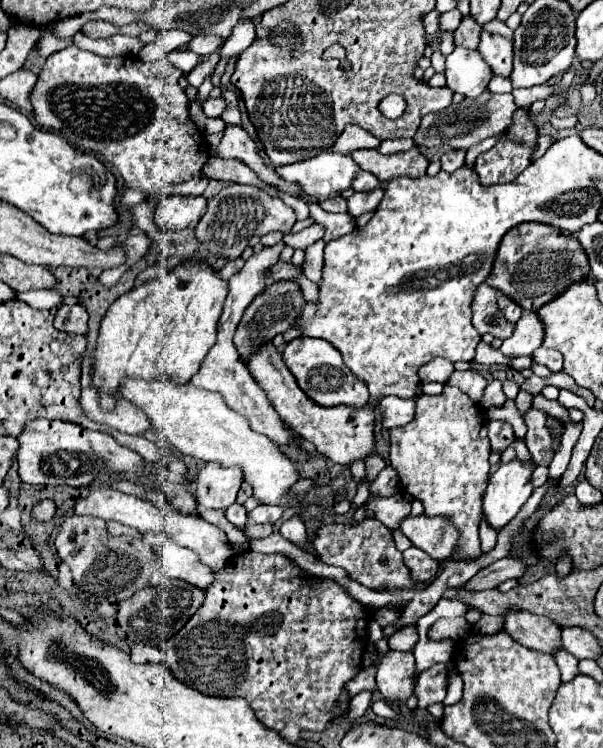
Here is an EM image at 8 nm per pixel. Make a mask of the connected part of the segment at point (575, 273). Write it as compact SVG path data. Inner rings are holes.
M519 224L505 234L505 240L501 240L493 276L489 276L487 284L507 296L513 296L513 300L517 300L523 310L533 312L561 296L569 286L585 282L587 276L587 252L579 240L573 238L573 234L565 234L563 230L549 224Z

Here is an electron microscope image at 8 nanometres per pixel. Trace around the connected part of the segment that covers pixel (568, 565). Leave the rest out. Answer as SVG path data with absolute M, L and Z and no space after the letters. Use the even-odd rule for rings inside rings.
M567 553L562 554L555 568L559 576L563 576L563 578L569 576L573 569L570 555Z

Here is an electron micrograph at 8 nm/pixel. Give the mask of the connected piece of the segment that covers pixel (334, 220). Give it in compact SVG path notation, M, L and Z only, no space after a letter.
M309 204L309 210L311 210L311 218L325 226L323 240L326 243L340 238L345 233L351 233L351 230L355 228L355 218L351 218L349 212L345 212L345 214L329 214L329 212L323 212L319 208L319 204Z

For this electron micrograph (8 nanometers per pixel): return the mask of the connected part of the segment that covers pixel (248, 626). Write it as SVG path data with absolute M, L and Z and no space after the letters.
M245 550L245 552L227 560L225 568L221 572L217 572L217 582L213 582L213 588L207 588L203 606L193 614L193 618L185 624L185 628L181 628L181 632L177 632L177 636L173 636L171 640L167 640L163 644L163 652L167 656L165 664L173 670L177 680L181 680L183 684L187 684L189 688L193 688L197 692L203 692L209 696L219 696L219 698L229 698L229 696L245 698L253 706L257 720L275 732L281 732L289 722L297 724L303 730L321 732L327 728L329 720L343 714L343 710L339 708L337 702L339 702L341 688L345 686L345 682L349 682L361 670L363 652L365 652L367 642L369 642L367 640L369 620L371 620L369 608L363 606L361 602L357 602L355 598L351 598L351 594L341 584L337 584L335 580L301 574L301 568L291 558L287 558L285 554L257 554L257 552Z

